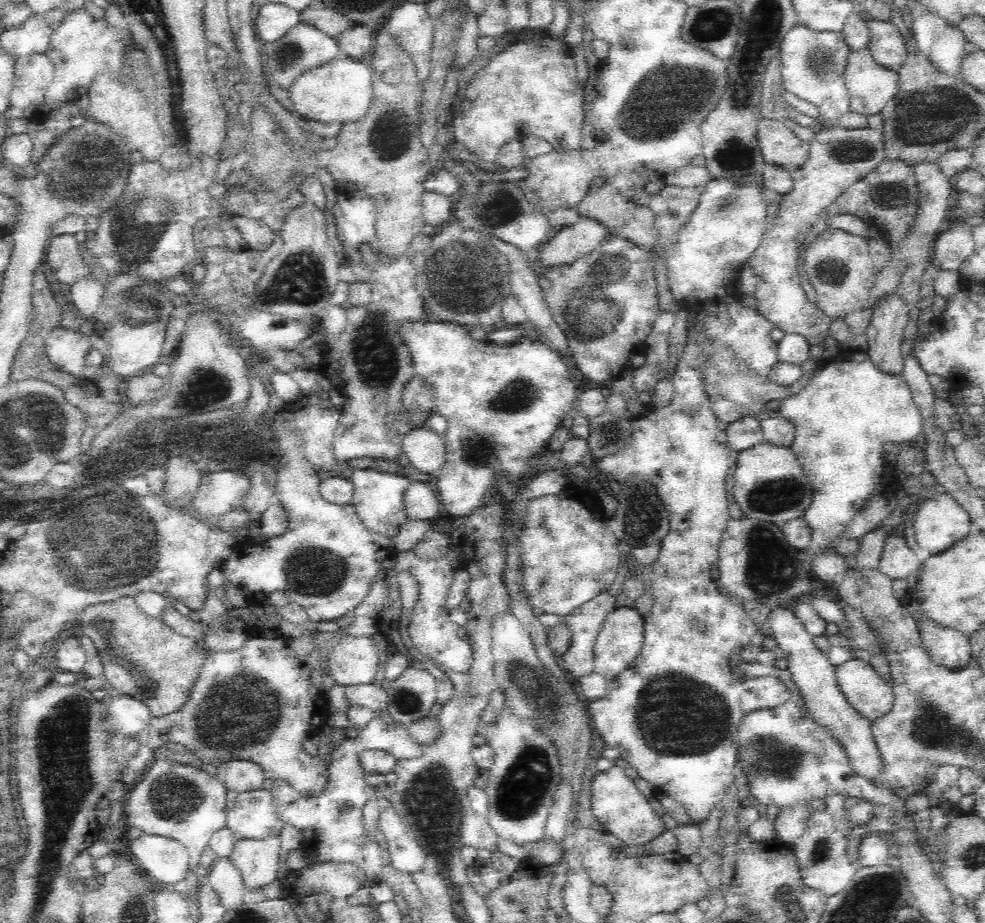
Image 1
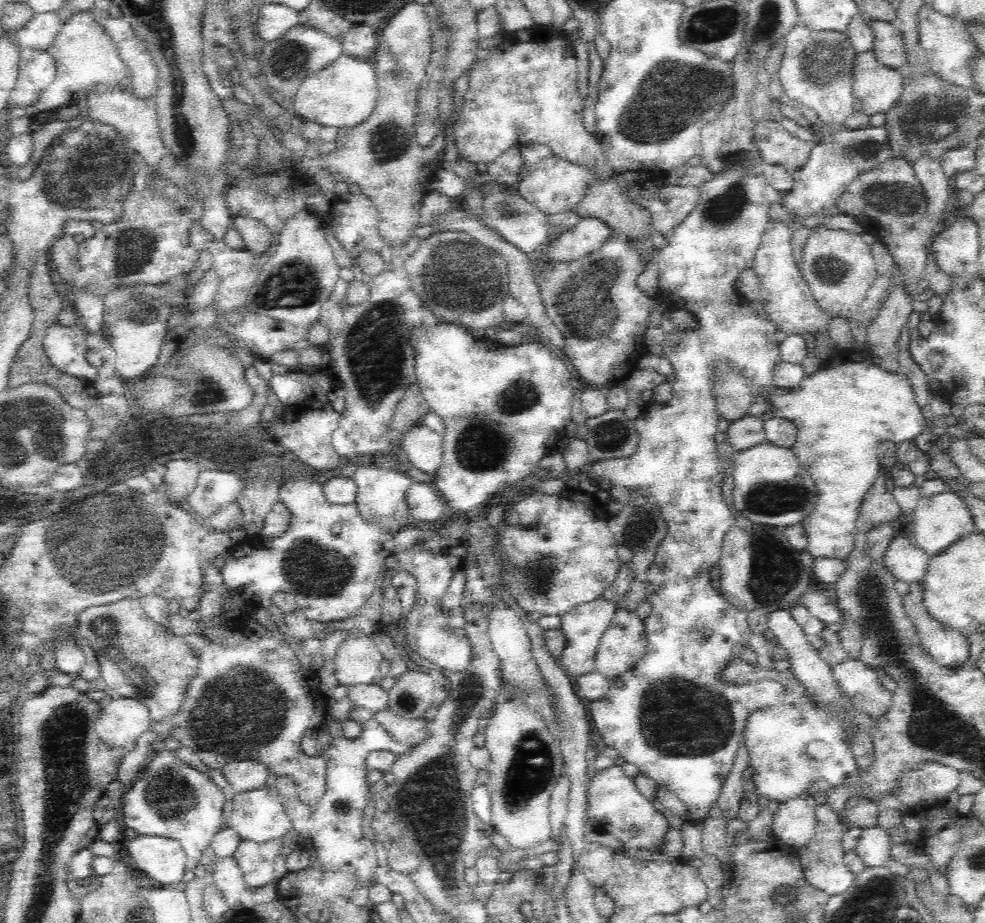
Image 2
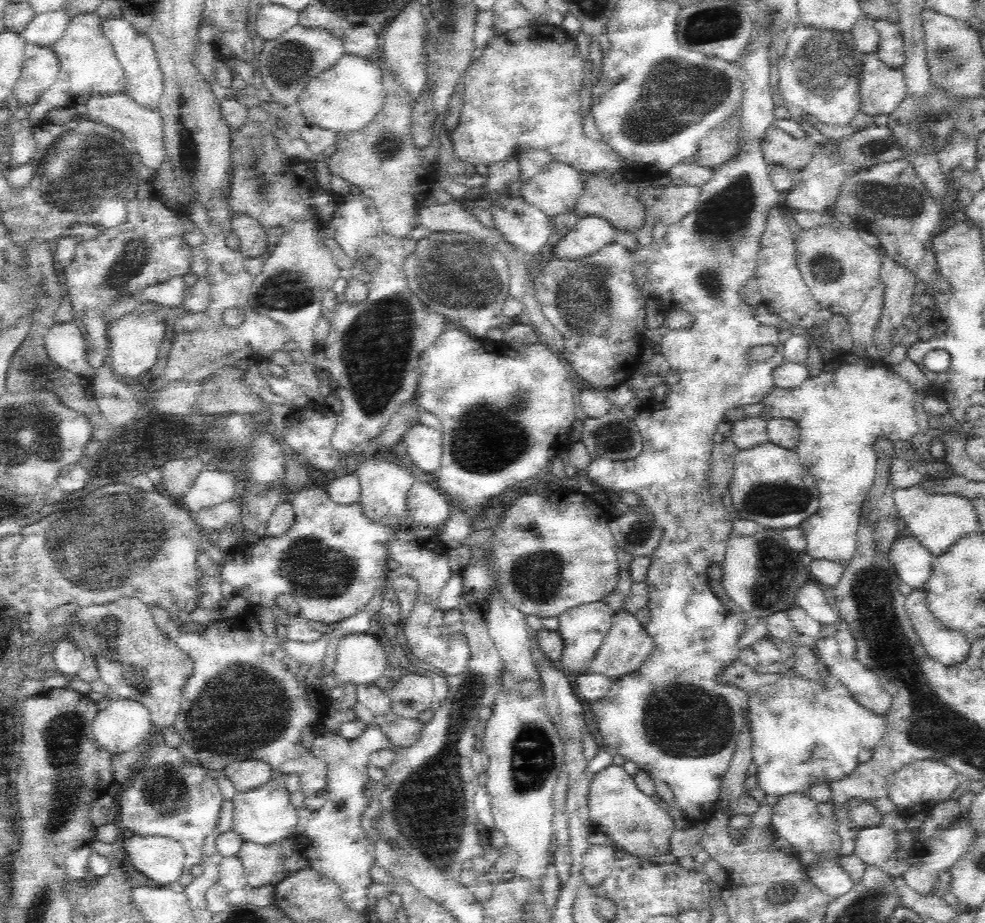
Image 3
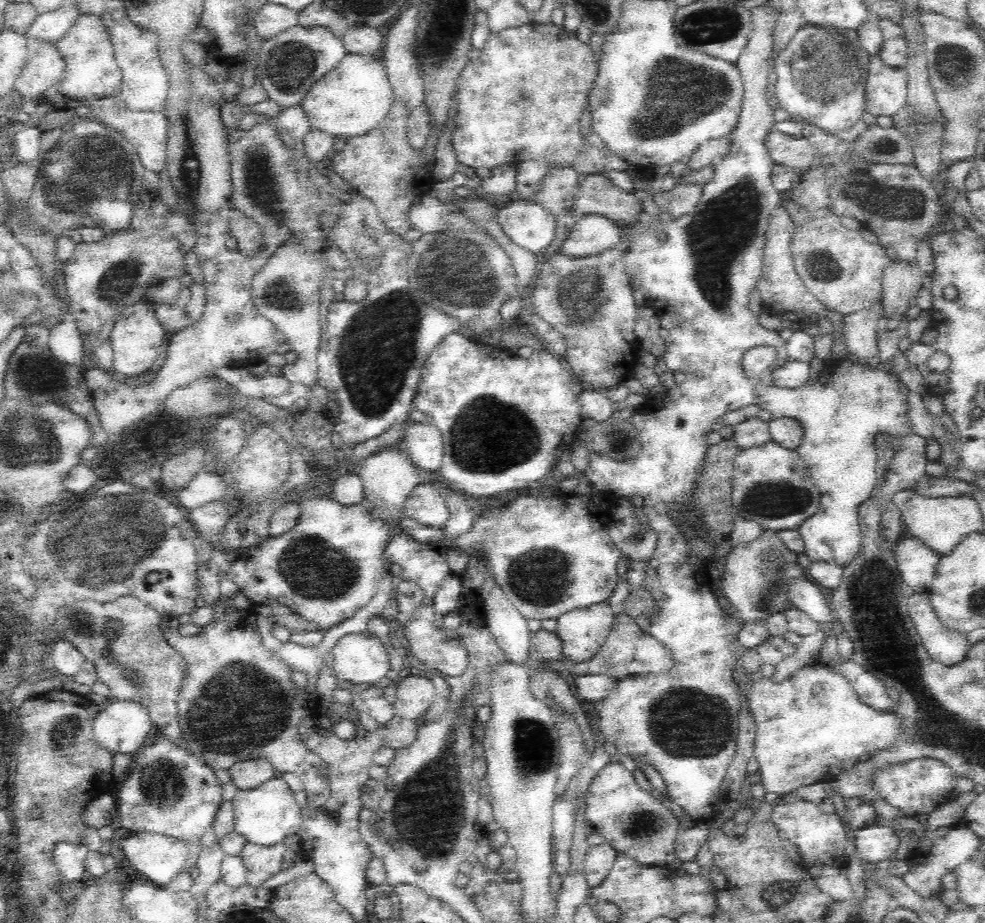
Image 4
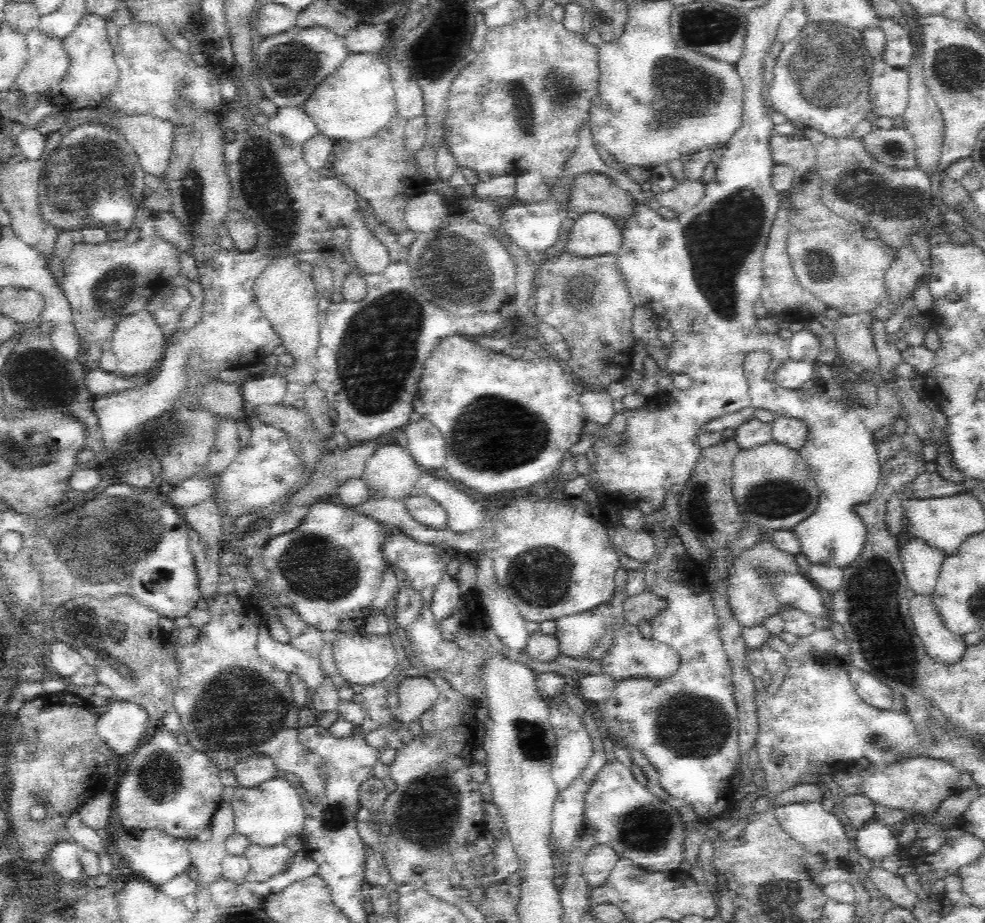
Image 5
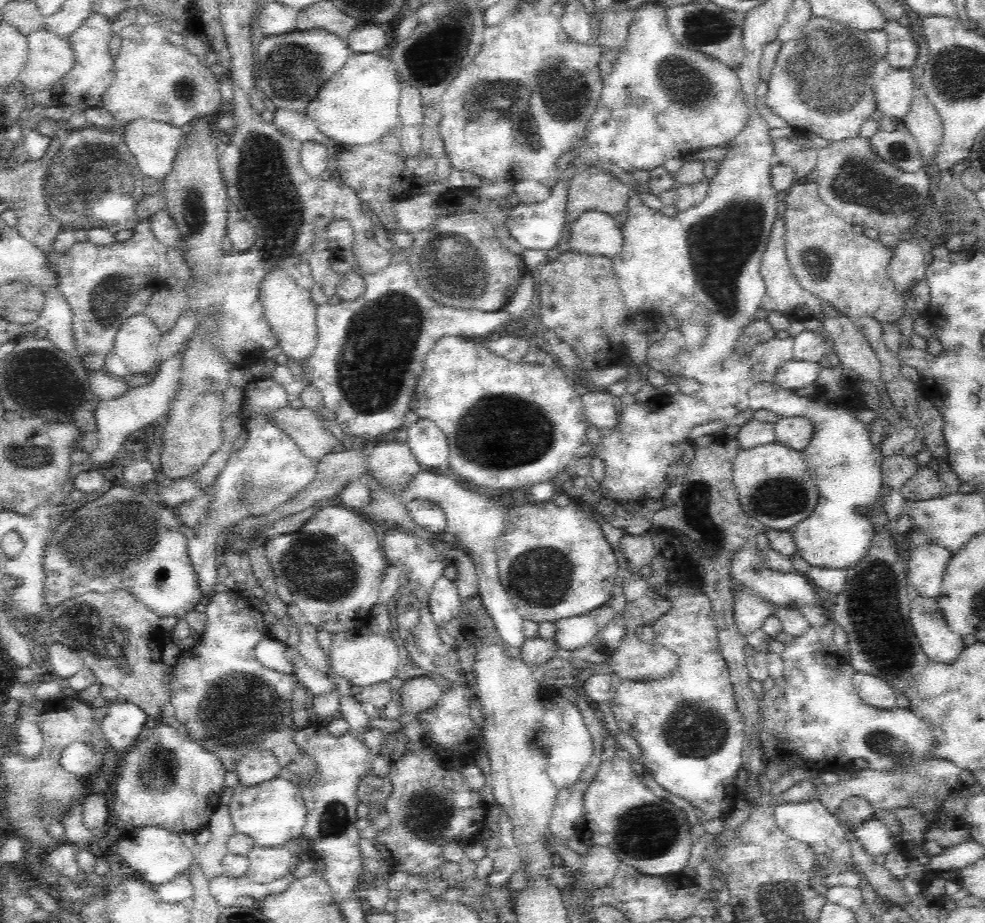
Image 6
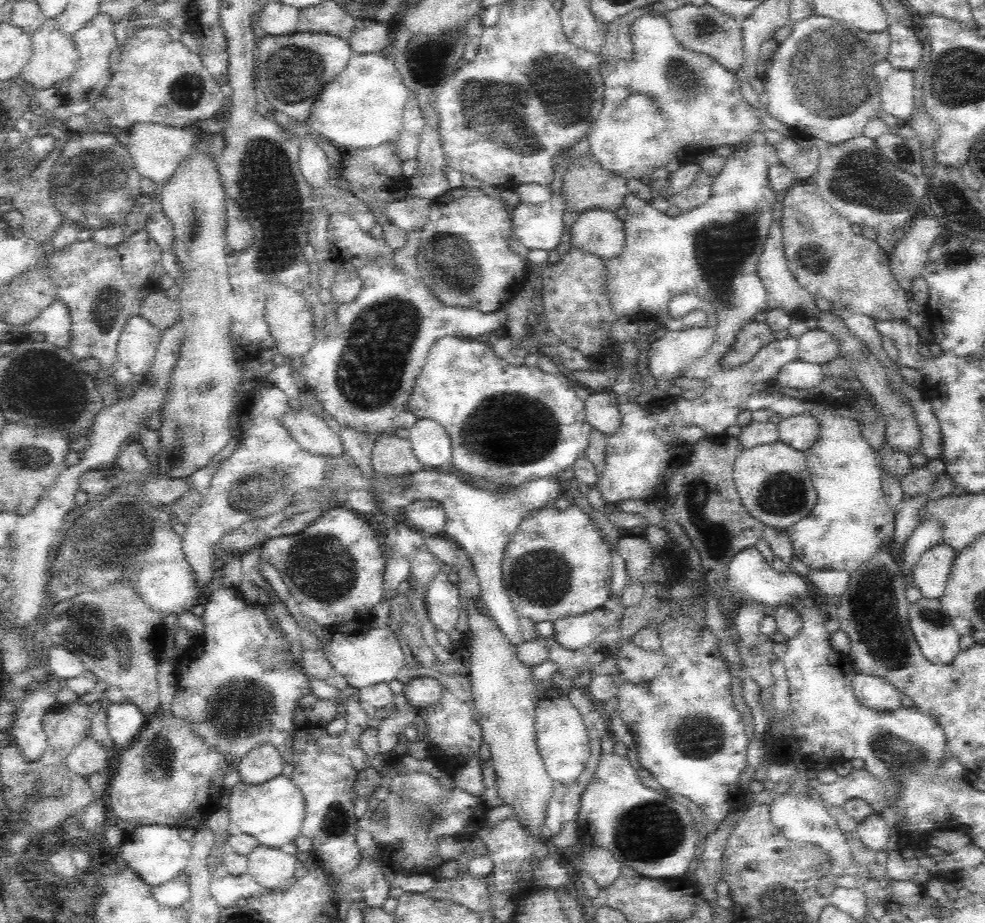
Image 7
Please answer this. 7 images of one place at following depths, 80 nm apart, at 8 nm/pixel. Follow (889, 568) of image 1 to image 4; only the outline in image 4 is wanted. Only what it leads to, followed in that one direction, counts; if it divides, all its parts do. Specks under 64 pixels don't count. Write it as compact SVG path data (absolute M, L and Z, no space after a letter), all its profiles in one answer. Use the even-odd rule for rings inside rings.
M916 537L898 540L893 551L904 585L910 586L914 593L928 592L941 556Z

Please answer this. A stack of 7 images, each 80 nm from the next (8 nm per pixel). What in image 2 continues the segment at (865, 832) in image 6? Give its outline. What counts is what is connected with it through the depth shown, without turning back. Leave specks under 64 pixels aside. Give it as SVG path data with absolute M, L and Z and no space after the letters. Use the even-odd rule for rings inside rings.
M884 827L864 829L854 850L864 866L873 867L890 864L889 857L893 843Z

